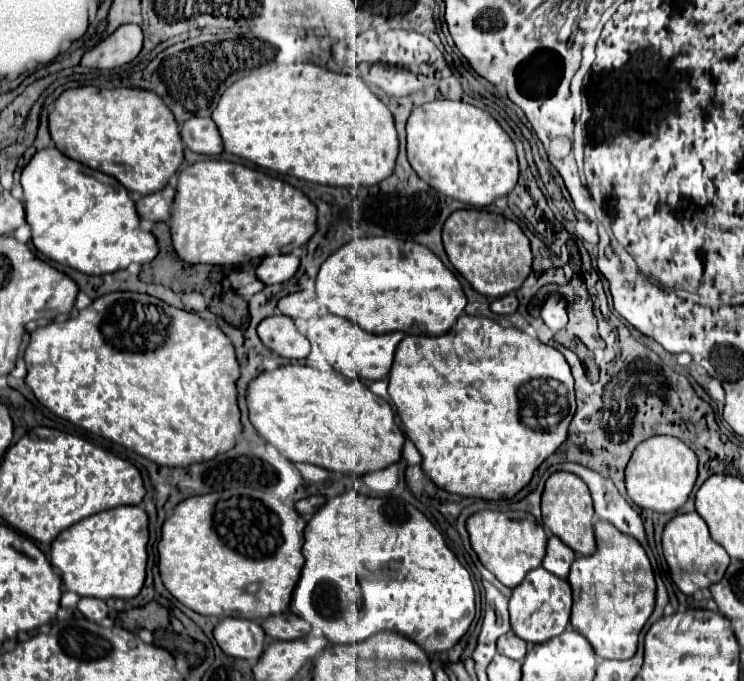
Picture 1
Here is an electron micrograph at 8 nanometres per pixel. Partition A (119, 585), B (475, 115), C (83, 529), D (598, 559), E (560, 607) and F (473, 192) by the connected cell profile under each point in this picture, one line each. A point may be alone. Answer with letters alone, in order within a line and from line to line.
A C
B F
D
E

